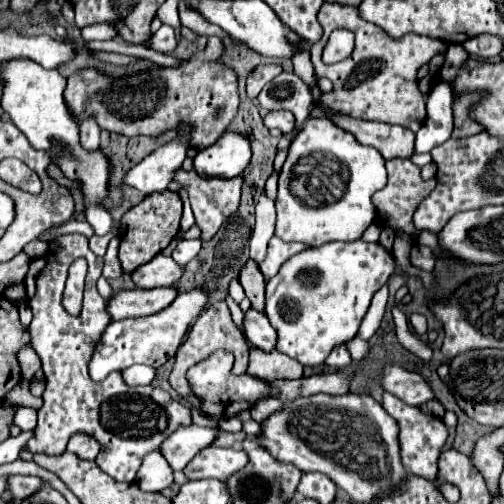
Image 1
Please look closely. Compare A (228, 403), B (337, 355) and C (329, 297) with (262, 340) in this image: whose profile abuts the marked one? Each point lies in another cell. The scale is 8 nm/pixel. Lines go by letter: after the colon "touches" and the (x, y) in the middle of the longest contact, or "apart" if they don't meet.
A: apart
B: apart
C: touches (273, 328)

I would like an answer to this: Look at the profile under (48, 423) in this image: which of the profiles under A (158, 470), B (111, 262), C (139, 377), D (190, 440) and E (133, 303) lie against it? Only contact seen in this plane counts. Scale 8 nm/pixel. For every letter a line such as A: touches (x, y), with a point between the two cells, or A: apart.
A: touches (141, 462)
B: touches (102, 266)
C: touches (133, 385)
D: touches (172, 432)
E: touches (107, 311)

